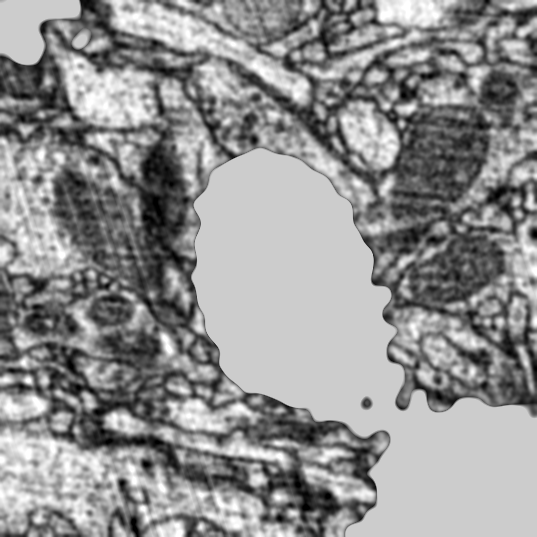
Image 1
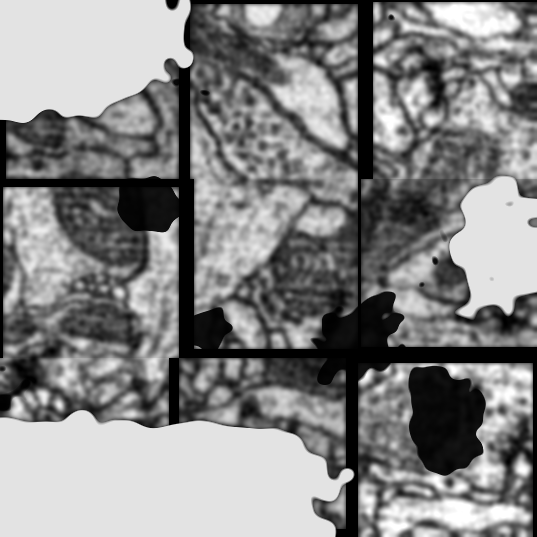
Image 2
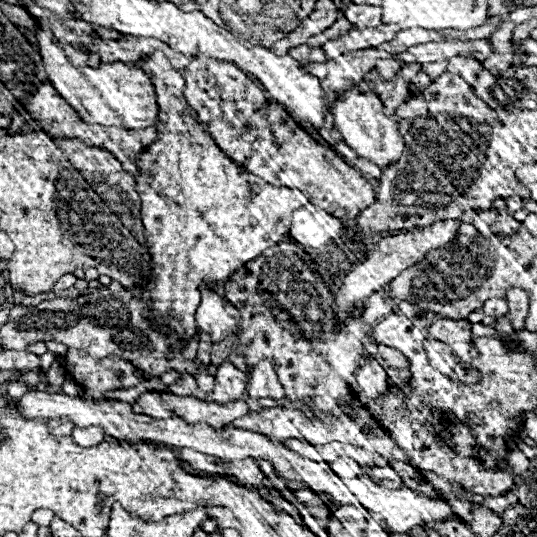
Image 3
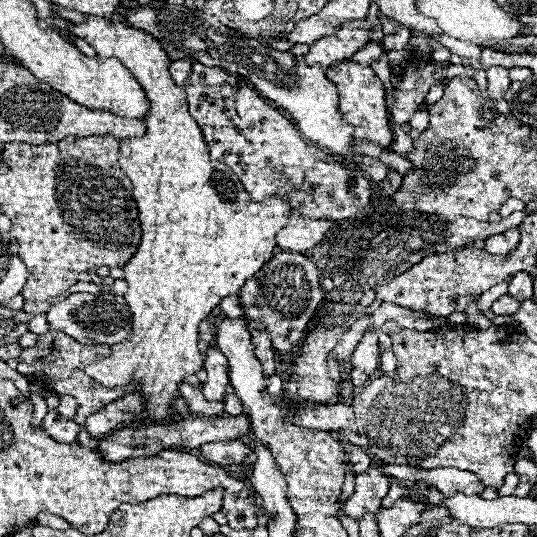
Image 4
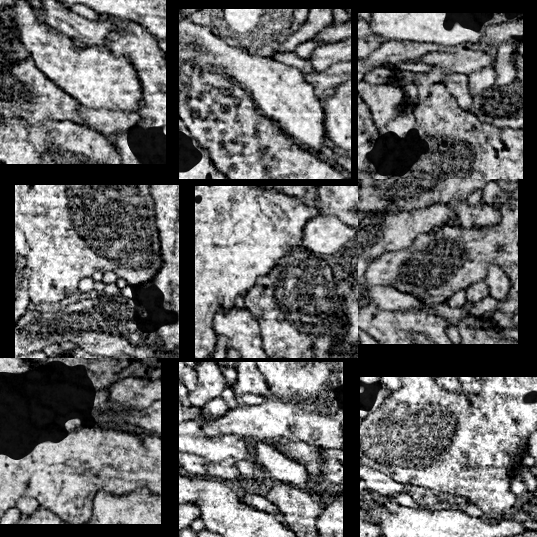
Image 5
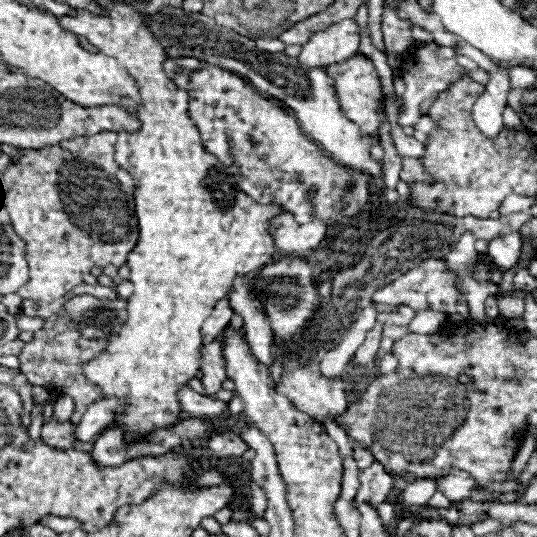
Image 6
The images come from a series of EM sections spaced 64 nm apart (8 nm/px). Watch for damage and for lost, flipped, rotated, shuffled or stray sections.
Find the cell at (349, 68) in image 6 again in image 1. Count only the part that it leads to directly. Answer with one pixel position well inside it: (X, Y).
(366, 131)

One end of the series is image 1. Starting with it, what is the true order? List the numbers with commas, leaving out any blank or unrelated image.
1, 3, 5, 2, 4, 6

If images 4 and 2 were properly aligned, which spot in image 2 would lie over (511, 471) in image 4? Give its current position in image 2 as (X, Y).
(506, 475)

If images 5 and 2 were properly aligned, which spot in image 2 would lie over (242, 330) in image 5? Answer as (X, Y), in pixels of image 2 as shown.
(242, 313)

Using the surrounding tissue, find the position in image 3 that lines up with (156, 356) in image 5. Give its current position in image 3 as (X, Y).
(141, 351)

